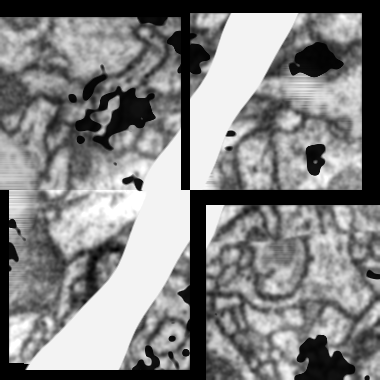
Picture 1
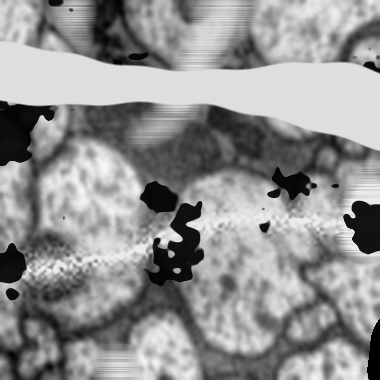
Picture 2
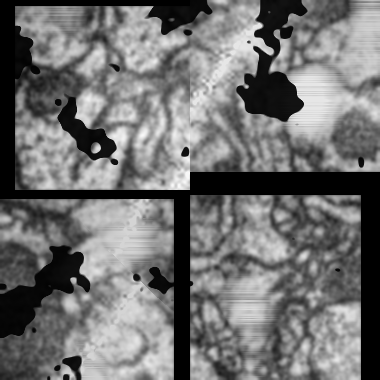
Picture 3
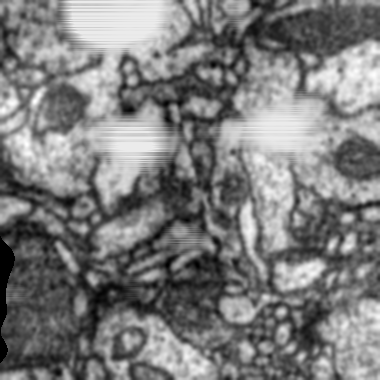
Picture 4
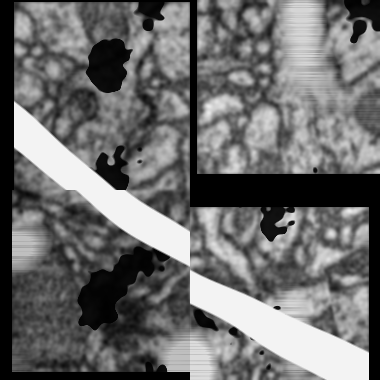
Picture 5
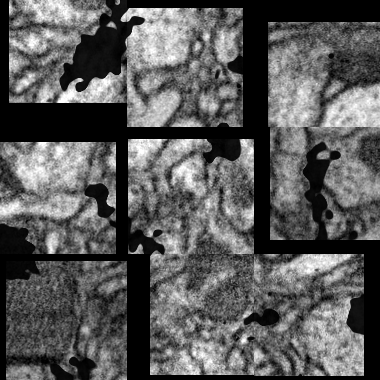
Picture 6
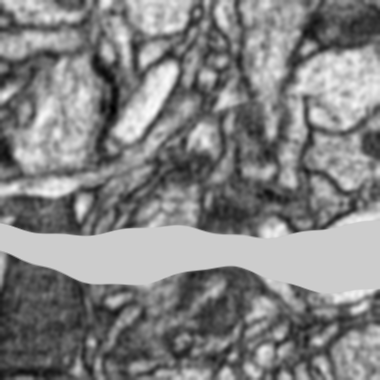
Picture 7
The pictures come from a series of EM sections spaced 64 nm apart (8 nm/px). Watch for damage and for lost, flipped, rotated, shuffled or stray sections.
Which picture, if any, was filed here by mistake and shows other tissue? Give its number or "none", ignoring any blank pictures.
2

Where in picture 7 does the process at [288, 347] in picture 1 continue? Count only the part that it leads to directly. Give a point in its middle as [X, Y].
[251, 370]

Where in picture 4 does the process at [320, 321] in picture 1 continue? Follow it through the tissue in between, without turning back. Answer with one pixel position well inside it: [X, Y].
[288, 276]

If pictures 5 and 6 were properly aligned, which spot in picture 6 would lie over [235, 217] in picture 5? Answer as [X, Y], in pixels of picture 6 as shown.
[233, 207]

